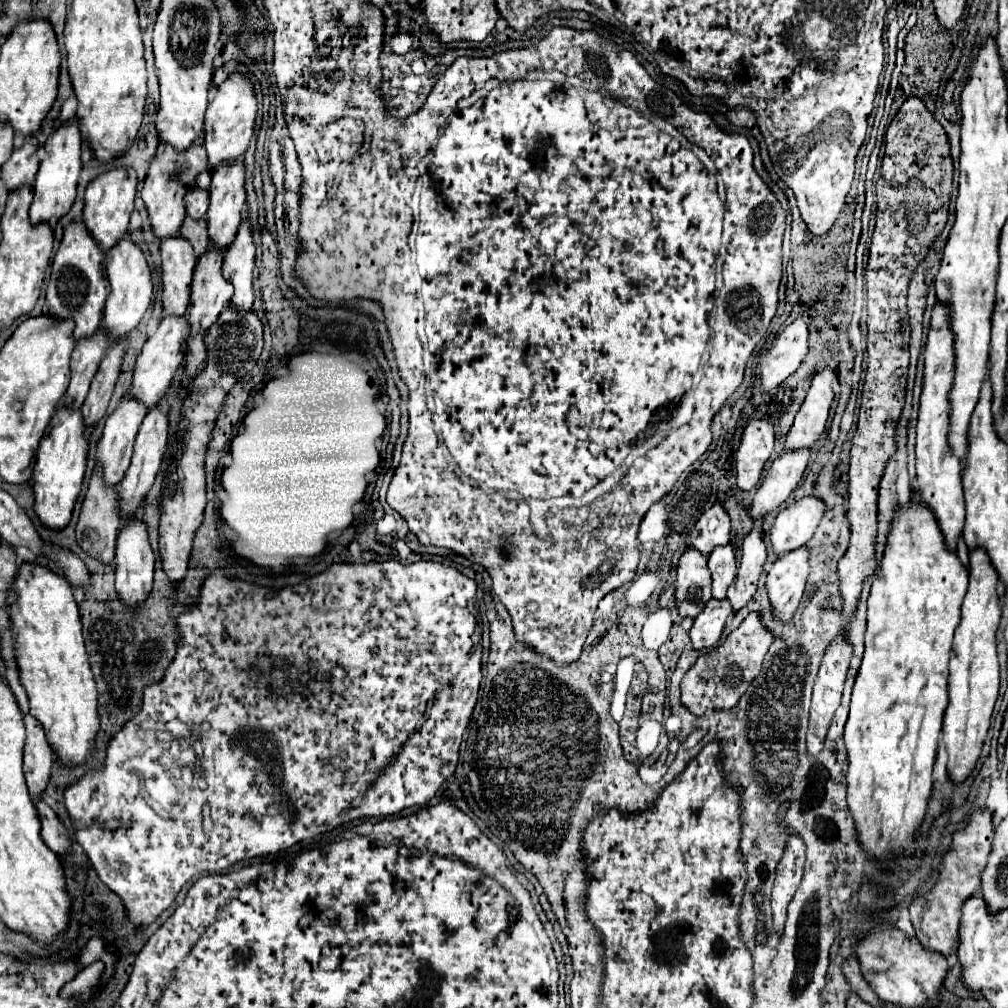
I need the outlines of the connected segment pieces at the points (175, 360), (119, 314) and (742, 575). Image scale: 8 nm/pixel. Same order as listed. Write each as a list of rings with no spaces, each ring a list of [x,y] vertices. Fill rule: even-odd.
[[[165,316],[157,328],[157,332],[145,342],[135,370],[133,370],[133,384],[129,394],[135,396],[137,400],[143,400],[147,404],[147,408],[153,408],[155,404],[161,402],[161,398],[165,396],[167,386],[171,384],[177,366],[183,362],[185,350],[187,350],[187,338],[189,338],[189,322],[185,316]]]
[[[127,236],[121,238],[109,252],[105,260],[107,268],[107,278],[111,284],[111,294],[107,296],[105,302],[105,312],[103,312],[103,326],[113,338],[121,338],[129,334],[145,314],[151,296],[153,296],[153,280],[151,280],[151,268],[147,264],[147,258],[143,250]]]
[[[755,520],[751,532],[743,538],[743,558],[737,570],[733,584],[727,590],[727,598],[731,600],[733,610],[743,608],[757,590],[759,574],[763,572],[763,564],[767,560],[767,546],[763,542],[763,520]]]

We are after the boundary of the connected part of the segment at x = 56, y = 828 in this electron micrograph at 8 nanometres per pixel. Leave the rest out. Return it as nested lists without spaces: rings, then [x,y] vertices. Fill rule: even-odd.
[[[41,800],[35,804],[35,810],[37,810],[37,816],[41,820],[41,838],[43,838],[43,842],[59,856],[67,854],[69,846],[71,846],[71,840],[69,840],[69,834],[67,834],[65,826],[59,822],[57,814]]]

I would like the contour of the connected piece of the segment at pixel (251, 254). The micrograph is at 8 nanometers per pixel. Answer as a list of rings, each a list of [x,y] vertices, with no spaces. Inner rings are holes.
[[[243,214],[237,236],[231,246],[225,250],[223,276],[235,286],[231,304],[243,310],[253,304],[253,270],[255,270],[255,244],[253,244],[253,226],[249,214]]]

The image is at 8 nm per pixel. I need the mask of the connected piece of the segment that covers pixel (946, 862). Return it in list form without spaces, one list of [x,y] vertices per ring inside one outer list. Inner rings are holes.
[[[977,810],[971,816],[971,822],[965,830],[953,836],[953,844],[949,846],[945,858],[943,858],[943,872],[939,874],[939,880],[935,888],[927,892],[927,896],[921,896],[913,900],[909,906],[911,912],[911,924],[917,932],[917,938],[923,948],[939,952],[943,956],[951,956],[957,952],[959,944],[959,922],[961,922],[961,906],[967,898],[977,894],[981,886],[981,870],[987,864],[987,854],[991,850],[993,840],[993,824],[991,824],[991,812],[989,810]]]

